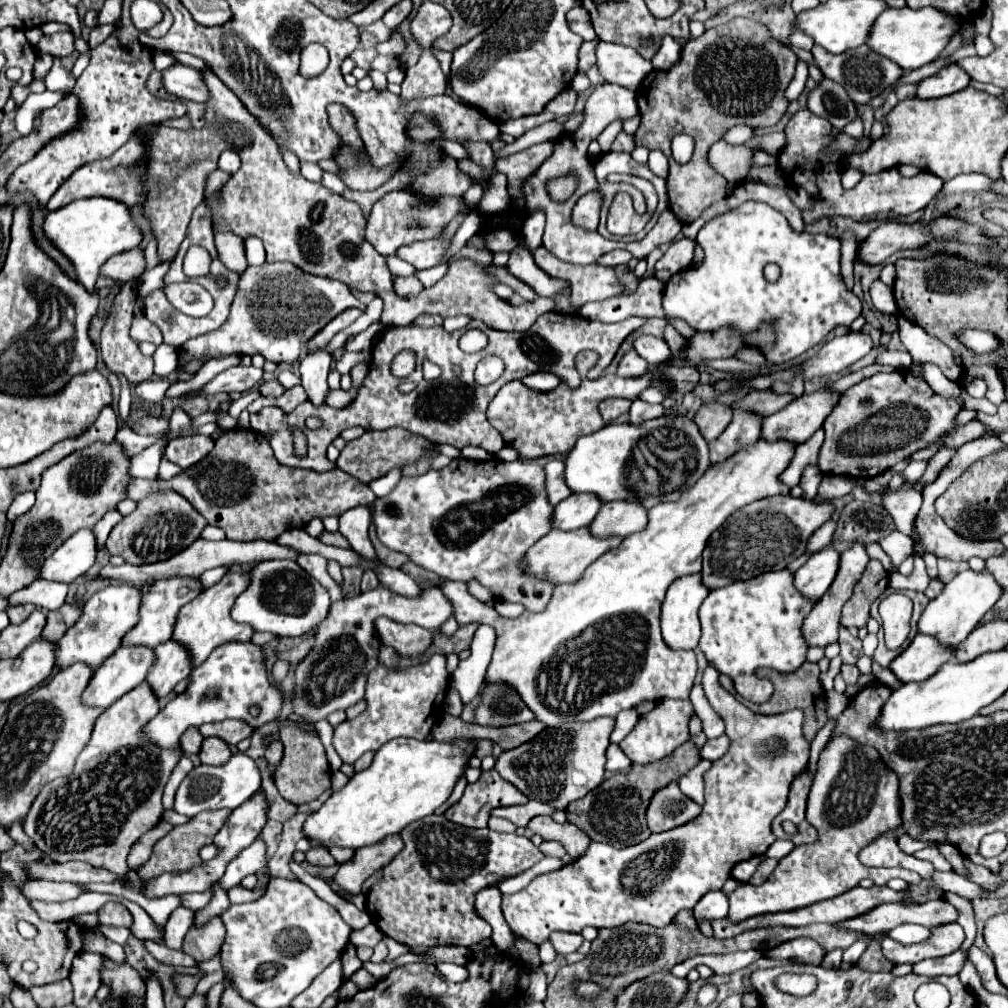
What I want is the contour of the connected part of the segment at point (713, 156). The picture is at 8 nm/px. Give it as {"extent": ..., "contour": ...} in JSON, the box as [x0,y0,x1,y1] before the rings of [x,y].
{"extent":[708,140,752,182],"contour":[[[718,140],[708,150],[708,164],[716,166],[716,170],[728,178],[728,182],[737,182],[746,178],[750,170],[750,156],[752,150],[742,144],[732,146]]]}

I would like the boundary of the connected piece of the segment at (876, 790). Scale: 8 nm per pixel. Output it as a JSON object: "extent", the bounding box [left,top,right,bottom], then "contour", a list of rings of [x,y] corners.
{"extent":[728,734,921,922],"contour":[[[836,734],[830,738],[830,742],[822,748],[820,758],[818,758],[818,772],[810,788],[808,796],[808,808],[806,808],[806,820],[812,822],[812,826],[818,832],[818,840],[813,844],[802,844],[796,846],[786,858],[780,860],[776,870],[770,874],[770,878],[762,886],[752,886],[752,884],[740,884],[732,894],[730,894],[730,912],[728,918],[732,922],[742,922],[750,916],[758,914],[770,914],[770,912],[784,912],[784,910],[798,910],[804,906],[810,906],[818,900],[828,900],[836,898],[852,888],[858,886],[862,878],[870,878],[874,884],[886,884],[892,878],[900,878],[908,884],[919,884],[921,876],[914,871],[903,868],[873,868],[864,866],[858,860],[858,852],[878,838],[878,834],[886,830],[898,828],[900,822],[900,812],[898,812],[898,776],[894,770],[890,770],[878,750],[874,746],[862,746],[856,744],[852,738],[844,734]]]}

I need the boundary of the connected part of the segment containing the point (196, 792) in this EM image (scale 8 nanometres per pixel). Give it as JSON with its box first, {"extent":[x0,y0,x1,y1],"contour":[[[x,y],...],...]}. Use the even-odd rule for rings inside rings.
{"extent":[174,752,262,818],"contour":[[[236,752],[230,762],[222,764],[222,766],[196,766],[192,768],[192,772],[184,778],[184,782],[180,784],[178,792],[176,792],[176,802],[174,802],[174,810],[178,814],[184,814],[188,818],[196,816],[198,812],[204,810],[220,810],[220,808],[238,808],[240,804],[244,804],[252,794],[256,794],[256,790],[262,786],[262,774],[258,764],[242,754]]]}

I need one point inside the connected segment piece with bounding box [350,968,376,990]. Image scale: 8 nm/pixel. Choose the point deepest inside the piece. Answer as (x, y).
(362, 979)

